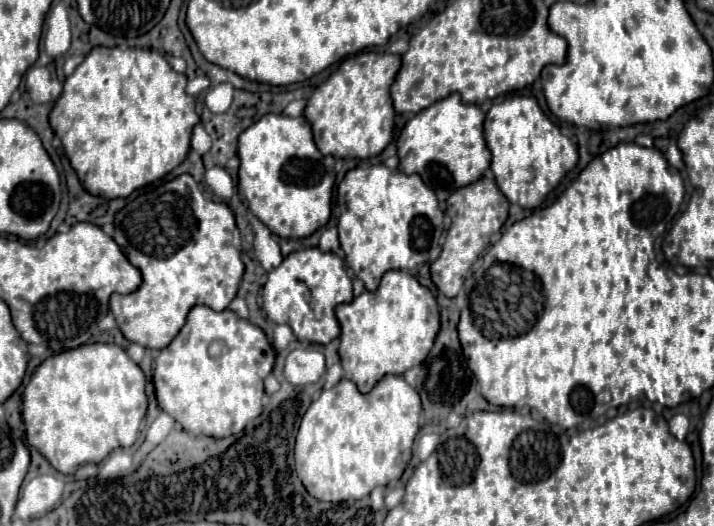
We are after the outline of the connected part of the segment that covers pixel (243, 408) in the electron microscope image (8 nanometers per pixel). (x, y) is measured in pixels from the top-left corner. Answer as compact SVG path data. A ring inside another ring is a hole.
M196 305L190 309L186 325L178 333L178 337L160 351L156 357L154 369L154 385L156 399L164 413L172 415L188 433L206 435L212 439L222 439L240 433L252 419L262 413L262 397L264 397L264 379L272 373L276 361L276 351L268 343L264 331L244 319L240 319L230 309L220 313L210 307ZM212 343L216 343L216 353L210 353Z

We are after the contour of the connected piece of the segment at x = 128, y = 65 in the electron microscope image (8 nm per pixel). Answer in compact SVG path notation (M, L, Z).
M94 47L84 63L66 77L64 91L50 113L50 125L54 133L60 133L64 151L88 193L104 199L128 197L132 191L162 179L186 159L192 129L200 117L194 111L194 97L186 95L184 87L186 75L176 73L166 56L139 47Z

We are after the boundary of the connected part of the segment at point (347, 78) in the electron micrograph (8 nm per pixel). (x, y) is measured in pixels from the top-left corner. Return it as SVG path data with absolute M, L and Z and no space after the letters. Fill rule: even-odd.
M358 53L348 57L336 73L308 99L304 117L312 125L316 147L324 155L368 159L380 155L394 139L394 105L390 87L400 71L402 57L388 53Z

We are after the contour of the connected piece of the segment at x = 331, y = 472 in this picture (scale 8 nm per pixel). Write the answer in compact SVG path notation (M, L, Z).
M386 375L366 395L362 395L348 379L342 379L332 389L324 389L304 413L296 435L294 457L302 485L318 501L342 503L364 499L374 487L386 487L390 481L398 481L412 457L412 445L420 429L420 413L420 395L398 375Z

